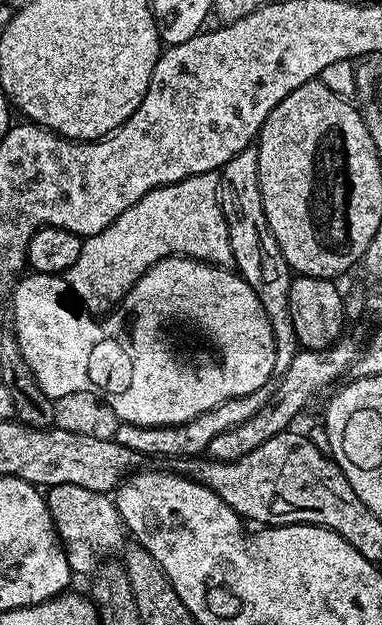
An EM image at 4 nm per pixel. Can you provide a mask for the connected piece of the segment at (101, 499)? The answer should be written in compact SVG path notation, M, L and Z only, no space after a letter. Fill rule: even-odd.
M54 484L47 489L46 499L52 521L56 527L58 542L64 547L68 565L73 573L92 574L100 564L119 553L126 541L124 519L116 509L111 495L86 490L73 484Z

